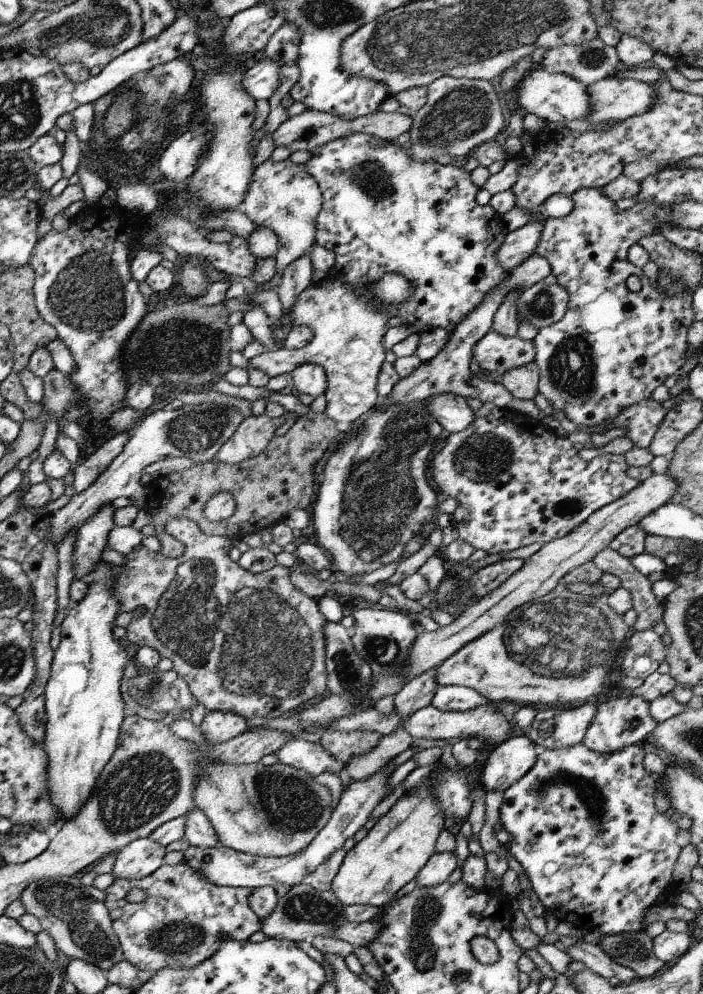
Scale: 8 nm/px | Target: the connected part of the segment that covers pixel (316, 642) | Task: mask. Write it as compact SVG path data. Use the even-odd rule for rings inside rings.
M171 518L168 524L165 524L164 530L167 534L183 543L184 549L181 555L177 556L177 558L165 558L161 554L151 553L142 545L139 545L124 556L123 572L113 578L113 594L119 600L119 613L131 612L133 614L131 622L125 628L124 637L137 647L146 645L157 650L160 659L169 659L173 663L172 671L187 684L194 700L202 704L205 710L209 712L233 712L233 714L241 716L247 722L253 717L261 717L267 720L281 717L284 712L295 710L297 706L305 704L307 700L323 694L327 690L327 672L325 672L324 664L325 636L322 629L327 622L319 612L319 608L317 608L317 599L299 592L291 584L291 580L289 580L290 568L276 564L267 572L251 574L251 572L243 570L239 564L231 562L229 559L228 552L231 542L226 536L204 535L187 519Z

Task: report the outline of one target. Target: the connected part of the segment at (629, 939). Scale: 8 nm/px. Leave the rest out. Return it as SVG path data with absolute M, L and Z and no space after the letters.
M645 930L603 936L598 947L609 960L633 970L638 978L651 977L663 968L664 963L653 955L652 939Z

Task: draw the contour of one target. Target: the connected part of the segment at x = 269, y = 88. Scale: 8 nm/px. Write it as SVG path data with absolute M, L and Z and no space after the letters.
M269 56L260 57L250 61L248 69L241 78L241 88L256 100L268 100L281 83L281 75L278 75L281 64L277 60L271 60Z

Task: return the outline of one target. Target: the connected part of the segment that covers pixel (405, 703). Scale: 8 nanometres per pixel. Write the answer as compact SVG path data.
M439 666L429 668L427 672L411 678L406 685L399 688L393 696L393 709L399 718L405 718L431 703L431 698L438 686L435 682L437 668Z

